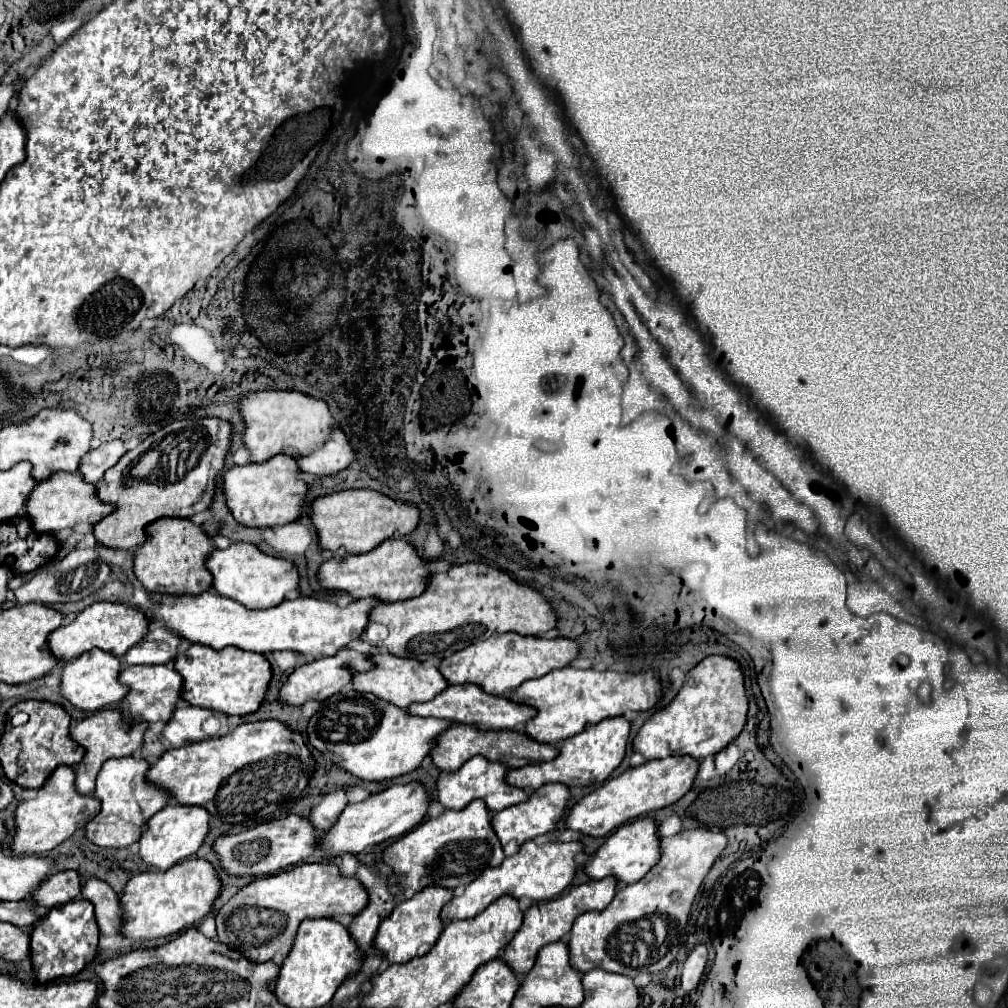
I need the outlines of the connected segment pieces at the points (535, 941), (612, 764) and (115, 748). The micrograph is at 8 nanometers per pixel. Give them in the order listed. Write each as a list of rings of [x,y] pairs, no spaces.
[[[605,877],[605,879],[599,879],[599,881],[587,881],[579,887],[571,887],[567,893],[563,893],[561,897],[557,897],[553,901],[543,901],[543,903],[533,905],[531,909],[525,911],[523,925],[515,933],[515,937],[509,941],[507,951],[503,949],[501,959],[505,963],[509,963],[511,969],[517,975],[527,975],[527,971],[531,971],[541,947],[565,939],[569,935],[571,927],[573,927],[573,921],[579,915],[583,915],[587,911],[603,911],[611,903],[615,893],[617,893],[617,879],[615,877]]]
[[[611,717],[607,721],[597,723],[595,727],[585,727],[579,735],[573,735],[567,739],[561,747],[561,753],[557,759],[539,763],[539,765],[527,765],[519,769],[511,769],[507,773],[507,783],[523,789],[539,789],[547,783],[565,783],[569,787],[573,785],[599,785],[611,777],[611,773],[619,767],[619,763],[625,757],[627,739],[631,733],[631,723],[625,717]]]
[[[103,709],[97,711],[93,715],[89,715],[87,719],[83,719],[81,723],[71,727],[71,737],[85,747],[85,757],[81,763],[75,765],[75,773],[77,773],[77,791],[81,795],[91,795],[95,791],[95,779],[99,775],[99,767],[111,759],[111,757],[127,757],[133,755],[137,749],[141,749],[143,745],[143,735],[147,731],[145,723],[131,723],[125,725],[123,721],[123,713],[119,709]]]

